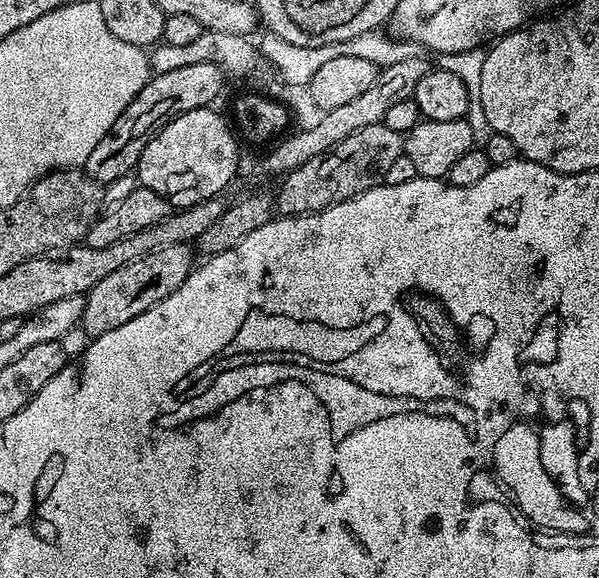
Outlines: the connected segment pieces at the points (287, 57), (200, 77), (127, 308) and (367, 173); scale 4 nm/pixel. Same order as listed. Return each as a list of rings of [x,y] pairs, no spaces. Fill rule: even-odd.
[[[380,30],[367,31],[343,42],[327,43],[326,46],[318,47],[300,47],[268,32],[264,34],[265,37],[261,41],[259,40],[258,47],[263,59],[276,67],[290,85],[302,88],[308,84],[319,67],[330,62],[331,59],[342,58],[343,55],[369,59],[370,62],[374,62],[376,67],[381,68],[386,65],[394,65],[395,62],[400,62],[402,58],[412,54],[411,47],[405,41],[395,40],[391,35],[388,37],[384,34],[387,33]]]
[[[193,62],[190,66],[181,66],[178,70],[166,70],[155,73],[138,90],[136,97],[122,110],[118,122],[110,126],[108,136],[94,146],[90,158],[82,166],[89,178],[105,186],[118,178],[129,175],[140,161],[142,150],[146,150],[148,139],[155,132],[165,128],[175,116],[186,114],[190,110],[209,107],[212,99],[224,88],[226,74],[216,64]]]
[[[175,244],[150,254],[142,254],[142,258],[134,258],[134,262],[126,262],[126,266],[106,274],[106,278],[102,278],[102,282],[98,282],[98,286],[91,288],[83,297],[84,309],[79,327],[84,328],[88,338],[95,338],[110,330],[118,330],[118,326],[126,326],[130,318],[138,318],[138,314],[150,310],[150,306],[174,294],[174,290],[186,282],[194,267],[192,256],[194,252],[189,245]]]
[[[384,123],[365,126],[363,130],[350,134],[350,138],[342,138],[342,142],[287,173],[281,179],[284,181],[280,189],[274,192],[276,212],[280,216],[309,216],[375,188],[384,183],[387,168],[401,156],[403,150],[404,136],[390,130],[390,126]]]

